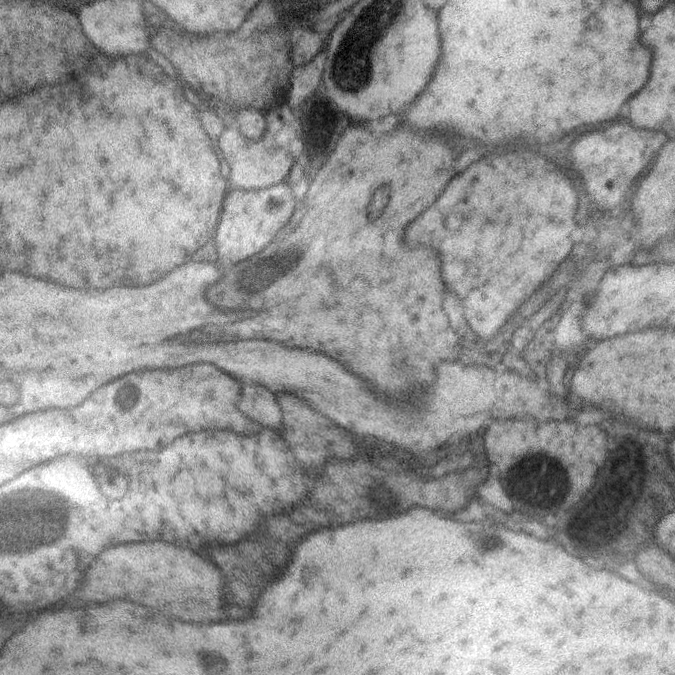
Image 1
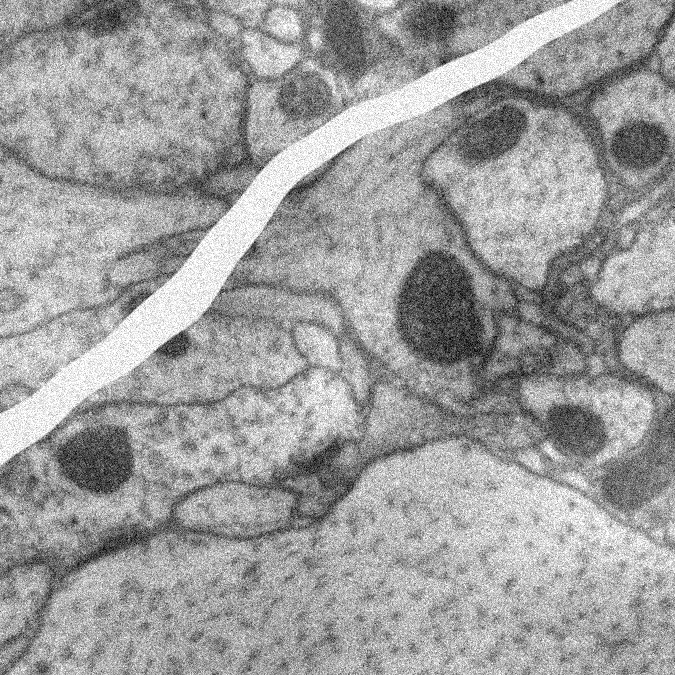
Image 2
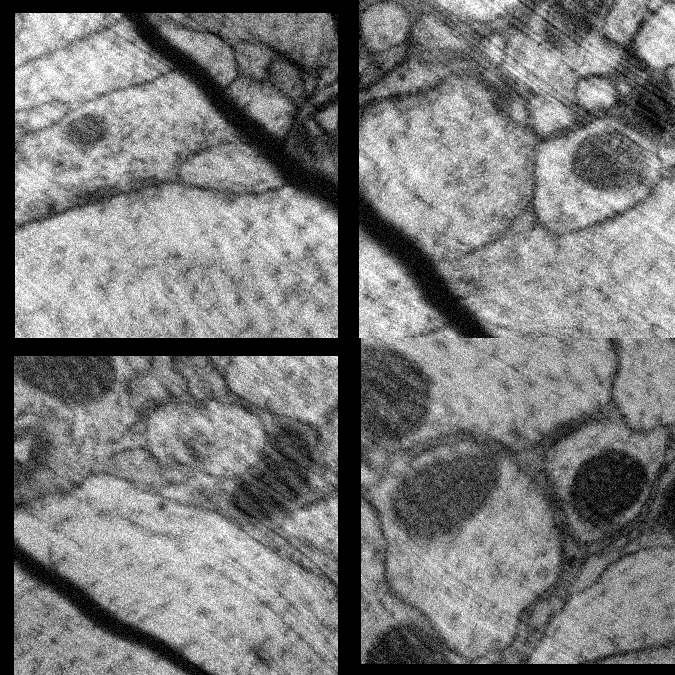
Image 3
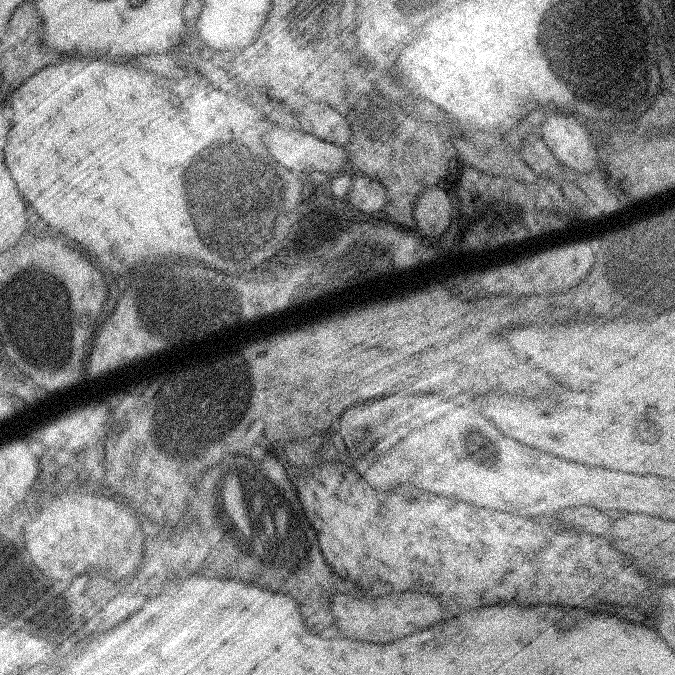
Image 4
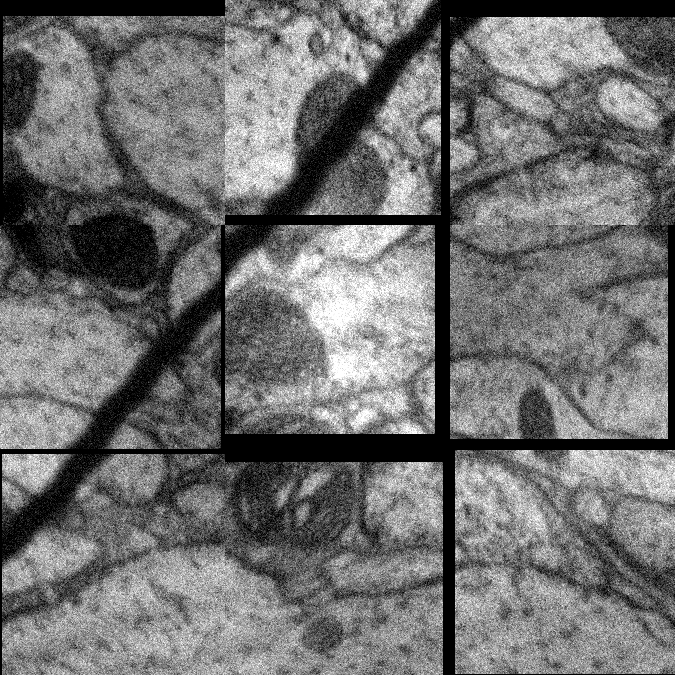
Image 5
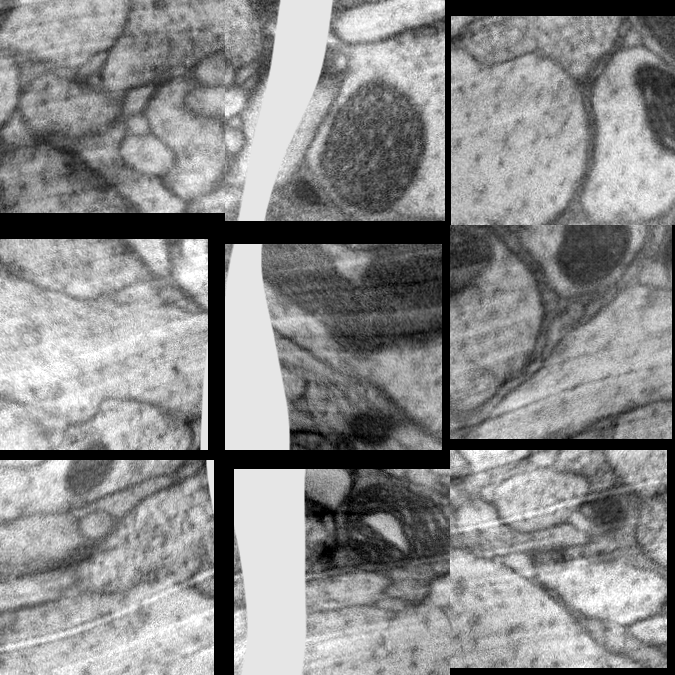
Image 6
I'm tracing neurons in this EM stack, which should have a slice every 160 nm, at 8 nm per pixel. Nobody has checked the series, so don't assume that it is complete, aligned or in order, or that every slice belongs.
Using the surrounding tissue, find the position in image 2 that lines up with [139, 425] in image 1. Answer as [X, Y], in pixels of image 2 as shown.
[194, 374]

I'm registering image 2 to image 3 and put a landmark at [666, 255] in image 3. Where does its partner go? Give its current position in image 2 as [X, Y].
[379, 231]

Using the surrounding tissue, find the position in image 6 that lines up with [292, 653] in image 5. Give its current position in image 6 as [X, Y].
[394, 647]

